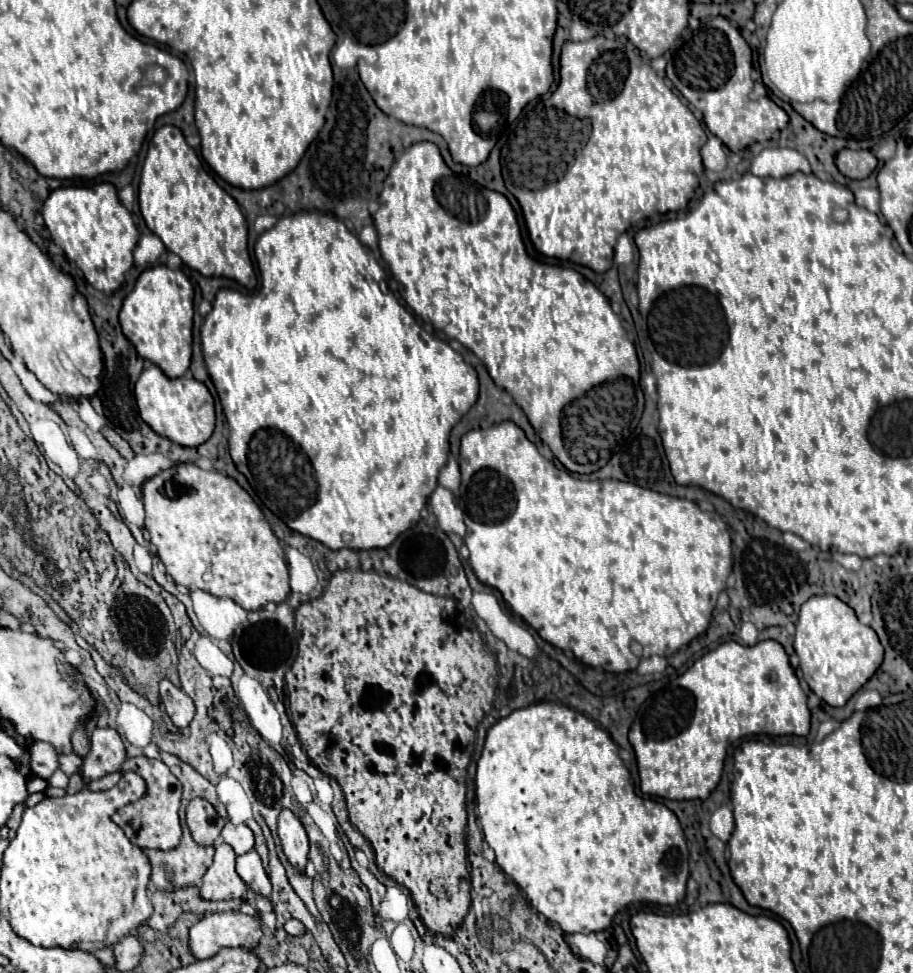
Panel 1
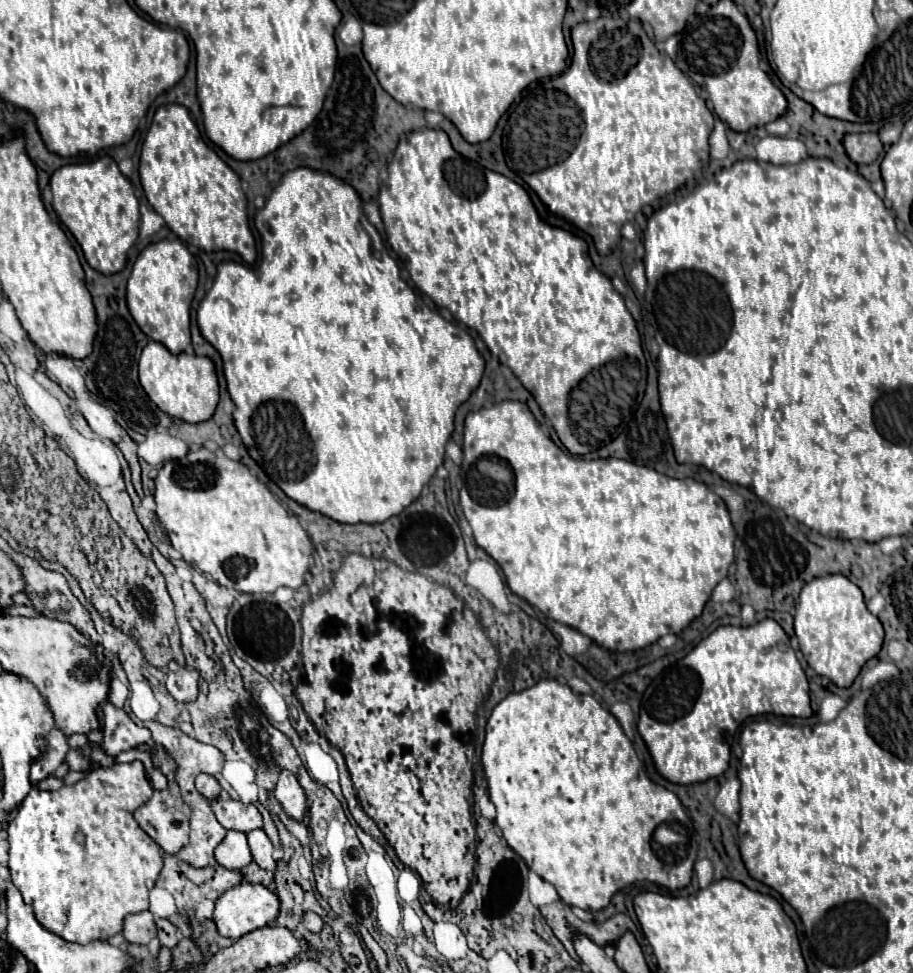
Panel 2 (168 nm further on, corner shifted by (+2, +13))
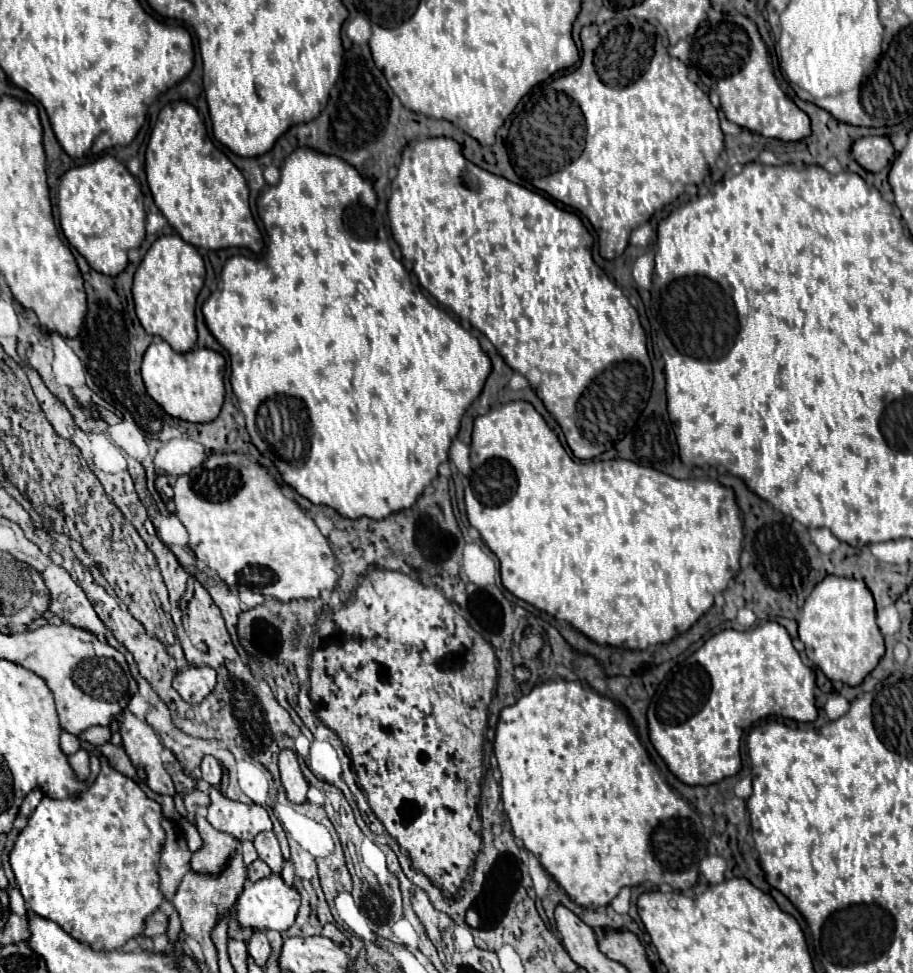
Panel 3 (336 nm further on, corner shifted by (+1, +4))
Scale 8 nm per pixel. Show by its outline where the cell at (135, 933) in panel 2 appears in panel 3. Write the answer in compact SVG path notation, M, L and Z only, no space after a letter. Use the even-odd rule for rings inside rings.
M155 910L155 912L145 920L143 936L147 936L147 938L155 938L155 936L165 934L165 930L167 930L167 920L165 920L165 916L163 916L159 910Z

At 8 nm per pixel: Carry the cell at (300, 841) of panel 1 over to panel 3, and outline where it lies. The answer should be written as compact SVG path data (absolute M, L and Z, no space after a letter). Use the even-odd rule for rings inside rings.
M283 750L279 754L279 772L281 772L281 784L285 788L287 800L293 804L303 804L307 800L307 780L301 774L297 754L291 750Z

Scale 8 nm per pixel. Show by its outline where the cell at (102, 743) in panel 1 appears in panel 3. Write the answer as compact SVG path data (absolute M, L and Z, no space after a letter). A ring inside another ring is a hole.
M123 710L119 734L121 734L121 746L127 752L129 760L135 766L143 766L145 772L149 774L149 788L157 794L173 796L177 811L182 817L187 816L183 799L177 796L178 793L173 788L171 776L165 768L163 746L155 730L145 720L139 720L129 710Z

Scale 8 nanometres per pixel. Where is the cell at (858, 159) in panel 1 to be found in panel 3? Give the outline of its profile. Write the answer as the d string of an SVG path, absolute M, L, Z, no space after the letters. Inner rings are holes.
M867 136L867 138L855 140L855 144L851 148L851 154L861 168L865 168L869 172L879 172L889 164L895 150L893 150L889 138Z

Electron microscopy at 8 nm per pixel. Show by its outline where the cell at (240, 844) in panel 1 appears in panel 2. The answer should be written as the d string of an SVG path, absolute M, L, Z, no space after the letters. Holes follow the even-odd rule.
M214 799L210 801L210 807L218 819L218 823L226 829L236 829L236 831L252 831L262 827L262 815L256 809L256 805L246 805L242 801L234 799Z

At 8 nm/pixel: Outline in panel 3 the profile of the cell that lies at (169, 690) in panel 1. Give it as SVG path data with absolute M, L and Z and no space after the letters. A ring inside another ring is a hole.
M187 668L173 678L173 688L189 704L199 704L217 684L217 674L213 668Z

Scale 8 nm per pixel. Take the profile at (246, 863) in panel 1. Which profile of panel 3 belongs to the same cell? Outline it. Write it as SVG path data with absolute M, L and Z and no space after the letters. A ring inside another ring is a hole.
M261 832L255 836L253 840L255 848L257 848L257 854L259 858L271 868L273 874L281 874L281 868L283 868L283 856L281 856L281 850L279 850L279 842L275 838L273 832Z

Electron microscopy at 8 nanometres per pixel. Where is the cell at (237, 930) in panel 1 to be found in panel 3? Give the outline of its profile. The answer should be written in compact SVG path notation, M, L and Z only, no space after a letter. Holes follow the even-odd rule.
M271 876L259 882L245 882L243 892L237 898L235 904L235 914L237 914L237 922L241 928L251 928L251 930L277 930L283 932L287 930L297 916L297 908L299 908L299 894L293 888L287 888L285 882L281 880L281 876Z

